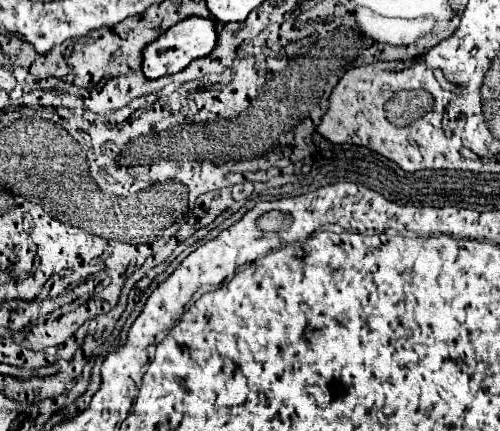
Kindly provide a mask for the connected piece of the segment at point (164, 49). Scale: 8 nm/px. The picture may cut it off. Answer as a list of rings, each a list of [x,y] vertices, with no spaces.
[[[186,18],[178,24],[174,24],[170,30],[166,30],[162,36],[158,36],[154,42],[150,42],[144,50],[142,50],[142,72],[146,78],[154,80],[166,74],[174,74],[184,70],[192,60],[208,56],[214,50],[216,44],[216,24],[214,20],[208,18]]]

